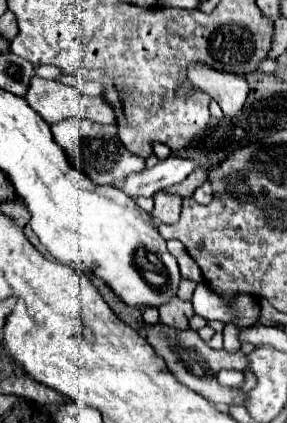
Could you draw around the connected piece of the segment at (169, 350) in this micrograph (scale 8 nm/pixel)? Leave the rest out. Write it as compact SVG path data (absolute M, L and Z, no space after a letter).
M162 322L142 324L140 332L154 346L156 354L160 354L166 360L168 368L176 374L176 378L184 386L188 386L196 394L204 396L212 404L244 404L244 402L236 402L236 398L240 398L240 394L244 394L242 390L222 388L216 382L216 372L218 370L222 370L222 368L228 368L228 370L238 370L240 368L240 370L244 370L248 366L248 358L242 352L228 354L226 350L212 350L204 340L200 340L200 336L194 330L180 330L180 328L174 328L174 326L166 326Z

